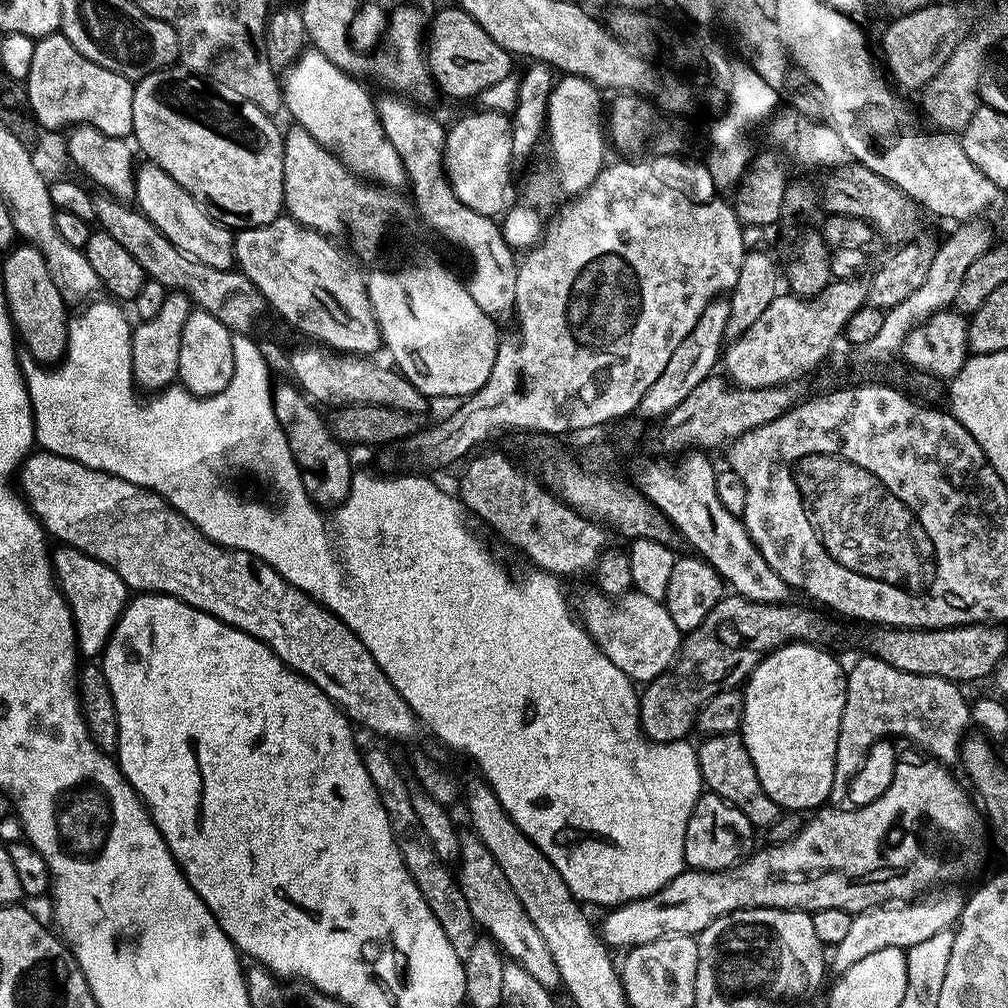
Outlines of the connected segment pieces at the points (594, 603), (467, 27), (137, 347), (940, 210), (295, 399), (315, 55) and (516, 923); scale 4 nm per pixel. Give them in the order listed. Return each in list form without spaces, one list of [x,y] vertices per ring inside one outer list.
[[[589,586],[580,596],[580,601],[575,601],[575,611],[578,613],[578,619],[584,625],[590,638],[594,638],[596,645],[626,674],[633,682],[647,682],[658,678],[663,672],[668,671],[676,661],[676,653],[680,650],[682,643],[682,633],[678,626],[674,626],[674,618],[664,609],[661,601],[654,598],[646,598],[646,594],[632,590],[619,597],[618,602],[613,597],[606,596],[595,587]]]
[[[449,6],[435,13],[430,21],[430,31],[426,36],[426,59],[428,71],[432,74],[435,87],[456,100],[468,100],[479,97],[486,86],[502,82],[502,78],[513,75],[512,53],[502,50],[470,14],[461,8]]]
[[[169,291],[154,318],[139,321],[132,330],[132,373],[137,389],[155,394],[177,383],[178,356],[181,349],[182,330],[194,311],[192,299],[182,292]]]
[[[938,130],[928,132],[904,132],[885,148],[868,148],[862,162],[902,190],[913,204],[944,220],[967,222],[983,217],[983,212],[994,211],[1000,204],[1001,188],[966,158],[966,150],[955,135]]]
[[[287,383],[275,385],[272,405],[274,414],[282,426],[282,434],[286,434],[292,457],[300,471],[302,486],[312,503],[317,506],[343,505],[352,489],[354,475],[352,460],[348,457],[349,449],[333,436],[329,421],[320,417],[321,409],[309,400],[295,383]]]
[[[309,47],[283,73],[284,108],[299,127],[335,152],[357,176],[381,188],[403,189],[408,175],[402,166],[402,158],[398,158],[398,150],[390,146],[390,138],[386,138],[386,130],[382,130],[374,96],[359,83],[357,77],[334,66],[326,54]]]
[[[474,834],[465,835],[460,842],[460,855],[458,865],[460,864],[460,876],[458,872],[458,883],[462,890],[462,898],[466,898],[466,906],[470,906],[470,914],[476,920],[477,929],[483,930],[487,935],[495,940],[501,951],[513,962],[516,963],[532,975],[542,986],[549,990],[556,990],[561,987],[558,965],[550,955],[550,949],[546,947],[546,942],[542,939],[542,934],[534,927],[534,922],[530,922],[530,914],[518,902],[518,894],[514,894],[514,889],[510,887],[510,882],[506,882],[506,874],[502,874],[502,866],[494,862],[494,854],[482,846],[482,842]]]

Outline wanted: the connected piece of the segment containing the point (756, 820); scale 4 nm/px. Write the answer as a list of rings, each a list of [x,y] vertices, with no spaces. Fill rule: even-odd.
[[[727,732],[721,736],[704,736],[701,741],[696,748],[696,757],[703,787],[742,810],[753,829],[768,829],[781,816],[782,809],[774,802],[774,798],[770,798],[770,794],[766,794],[766,790],[762,790],[762,782],[758,782],[758,770],[754,770],[754,762],[750,762],[750,754],[743,739],[737,733]]]

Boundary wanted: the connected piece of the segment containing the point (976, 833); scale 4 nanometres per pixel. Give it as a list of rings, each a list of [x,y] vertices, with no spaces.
[[[926,762],[900,763],[886,790],[872,802],[861,808],[821,807],[820,820],[813,822],[812,832],[811,824],[805,826],[793,840],[772,844],[761,852],[753,851],[734,868],[724,872],[685,870],[654,894],[631,900],[629,904],[615,905],[609,911],[612,913],[598,924],[601,940],[609,949],[631,950],[638,944],[667,936],[696,936],[706,930],[710,922],[729,912],[737,912],[739,908],[791,908],[809,914],[833,908],[855,914],[889,902],[911,901],[941,882],[960,882],[956,880],[978,871],[984,860],[986,824],[949,773],[951,771],[945,765]]]

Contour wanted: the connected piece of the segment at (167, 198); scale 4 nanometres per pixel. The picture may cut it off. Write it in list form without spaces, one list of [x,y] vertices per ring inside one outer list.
[[[144,162],[141,168],[139,165],[135,169],[135,174],[135,207],[139,208],[142,214],[146,214],[146,218],[150,218],[150,222],[154,222],[154,226],[158,226],[158,230],[162,230],[162,234],[166,234],[166,238],[170,238],[170,242],[178,246],[178,250],[218,270],[233,267],[236,258],[233,229],[217,222],[190,193],[182,190],[178,182],[174,182],[174,178],[170,178],[170,174],[166,174],[166,170],[156,164]]]

